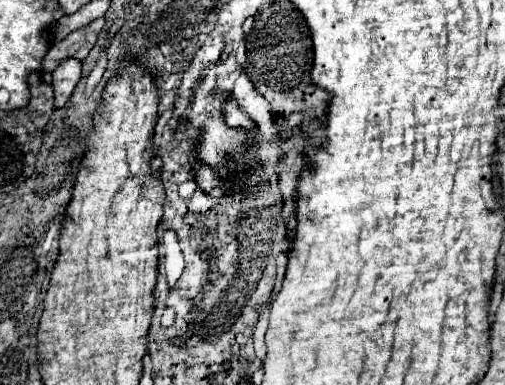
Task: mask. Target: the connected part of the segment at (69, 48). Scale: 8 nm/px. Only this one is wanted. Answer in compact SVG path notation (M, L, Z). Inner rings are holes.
M98 17L98 19L94 19L90 25L86 25L86 27L78 29L78 31L74 31L74 33L68 35L66 39L54 43L54 45L50 47L50 51L46 53L44 61L42 61L42 69L48 71L48 73L52 73L52 71L58 67L58 63L60 63L62 59L66 59L66 57L74 57L74 59L78 59L78 61L84 61L86 55L90 53L90 49L94 47L94 43L96 43L98 33L100 33L102 27L104 27L104 19Z

